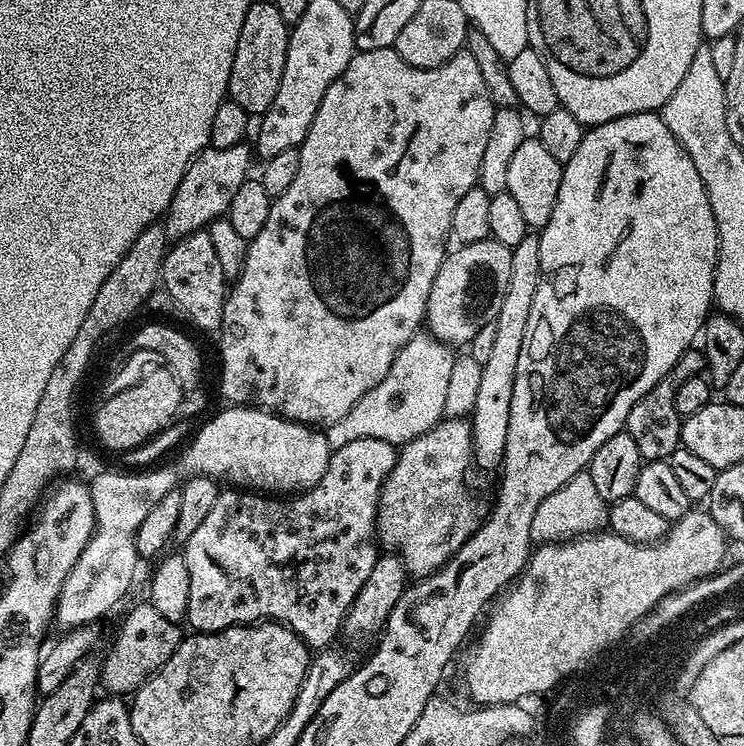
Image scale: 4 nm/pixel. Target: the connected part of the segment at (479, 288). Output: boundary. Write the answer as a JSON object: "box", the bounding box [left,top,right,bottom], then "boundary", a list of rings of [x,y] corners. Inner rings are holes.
{"box":[426,238,511,346],"boundary":[[[489,238],[453,247],[445,255],[428,295],[426,328],[435,340],[449,346],[467,346],[486,322],[495,320],[502,310],[506,282],[510,282],[511,253],[511,248]]]}

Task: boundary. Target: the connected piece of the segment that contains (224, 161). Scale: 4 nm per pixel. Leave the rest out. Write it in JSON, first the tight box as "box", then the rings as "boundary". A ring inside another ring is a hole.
{"box":[163,143,254,242],"boundary":[[[247,143],[225,148],[209,146],[200,151],[194,162],[190,162],[163,217],[164,233],[169,241],[175,242],[188,237],[194,232],[205,229],[210,221],[223,217],[239,186],[247,180],[248,167],[251,166],[252,160],[254,161],[254,152]]]}

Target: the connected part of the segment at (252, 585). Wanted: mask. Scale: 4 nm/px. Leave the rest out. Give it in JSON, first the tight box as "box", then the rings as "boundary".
{"box":[182,438,397,650],"boundary":[[[358,438],[358,442],[346,442],[346,446],[335,449],[326,466],[326,474],[313,488],[309,488],[291,498],[273,498],[268,494],[257,494],[252,490],[224,490],[214,502],[210,514],[206,514],[202,526],[190,534],[190,538],[183,541],[182,555],[186,562],[186,570],[190,574],[190,602],[186,624],[193,633],[217,632],[226,630],[235,624],[259,624],[261,622],[275,622],[285,624],[298,638],[303,640],[312,650],[323,650],[333,643],[332,640],[342,632],[342,625],[354,598],[358,598],[358,590],[366,583],[370,570],[374,570],[374,562],[378,555],[378,541],[376,539],[376,507],[380,501],[380,487],[396,461],[397,445],[382,442],[374,438]]]}

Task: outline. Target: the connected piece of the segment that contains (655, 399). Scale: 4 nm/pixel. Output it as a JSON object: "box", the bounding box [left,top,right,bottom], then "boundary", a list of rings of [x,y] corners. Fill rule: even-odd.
{"box":[626,350,705,461],"boundary":[[[689,350],[684,352],[682,358],[678,358],[678,362],[674,362],[674,366],[670,366],[668,373],[650,391],[642,394],[642,398],[638,398],[638,402],[634,402],[628,415],[626,430],[638,446],[641,461],[667,460],[674,449],[681,447],[680,425],[682,417],[674,406],[674,394],[678,394],[678,386],[682,386],[682,382],[686,382],[686,378],[701,375],[705,368],[703,351]]]}

